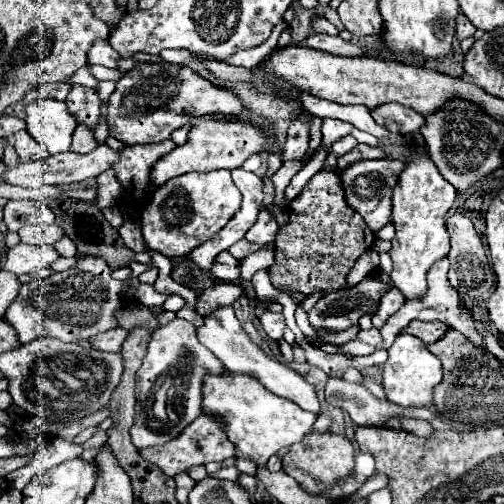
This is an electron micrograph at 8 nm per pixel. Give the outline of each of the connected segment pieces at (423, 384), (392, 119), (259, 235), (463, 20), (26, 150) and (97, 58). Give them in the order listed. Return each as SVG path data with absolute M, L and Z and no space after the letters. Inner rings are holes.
M399 333L395 343L387 349L389 357L383 363L383 387L389 401L403 405L403 407L425 407L433 399L433 389L441 381L441 361L433 357L425 343L409 333Z
M383 103L371 111L373 119L391 133L407 135L415 133L423 125L423 117L415 109L407 109L401 103Z
M263 209L263 211L259 213L259 217L257 217L255 225L247 231L245 239L247 239L249 243L253 243L253 245L263 247L263 245L267 245L267 243L275 241L277 231L279 231L277 221L275 221L275 219L273 219L273 215L269 213L269 209Z
M459 13L459 17L457 17L457 37L459 37L459 39L473 37L475 31L477 31L477 29L473 29L473 25L469 25L469 19L467 19L463 13Z
M21 131L15 135L15 151L17 151L21 163L43 161L45 157L49 157L47 149L29 131Z
M97 39L87 53L87 63L102 65L107 68L117 68L120 55L111 47L107 39Z

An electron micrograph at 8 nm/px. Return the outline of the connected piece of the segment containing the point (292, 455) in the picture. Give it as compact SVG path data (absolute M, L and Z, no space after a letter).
M309 433L303 441L289 447L289 453L283 457L283 471L291 475L307 493L319 493L321 489L337 483L341 477L349 475L355 461L355 447L345 435L337 433Z

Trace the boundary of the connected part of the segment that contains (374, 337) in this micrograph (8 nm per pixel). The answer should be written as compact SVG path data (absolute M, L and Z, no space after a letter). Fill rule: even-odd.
M371 327L371 329L361 329L357 335L355 335L355 339L359 339L359 341L363 341L363 343L369 343L369 345L377 345L377 343L381 343L381 335L379 335L379 329L375 329L375 327Z

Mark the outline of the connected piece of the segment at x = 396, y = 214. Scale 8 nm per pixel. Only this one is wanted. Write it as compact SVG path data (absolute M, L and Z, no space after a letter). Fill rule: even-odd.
M409 149L405 169L397 177L397 185L393 187L393 225L395 237L391 241L391 279L393 285L405 295L405 299L423 297L427 289L427 271L429 267L449 253L449 233L445 229L445 213L453 207L457 193L453 185L441 177L431 157L419 153L417 149Z

